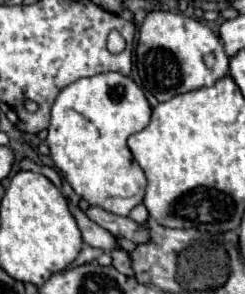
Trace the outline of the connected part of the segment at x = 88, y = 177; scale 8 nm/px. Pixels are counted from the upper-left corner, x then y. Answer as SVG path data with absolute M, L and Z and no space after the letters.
M103 72L65 86L51 108L49 150L71 188L91 206L127 216L145 196L145 174L135 162L127 138L151 120L151 106L143 90L119 72Z

